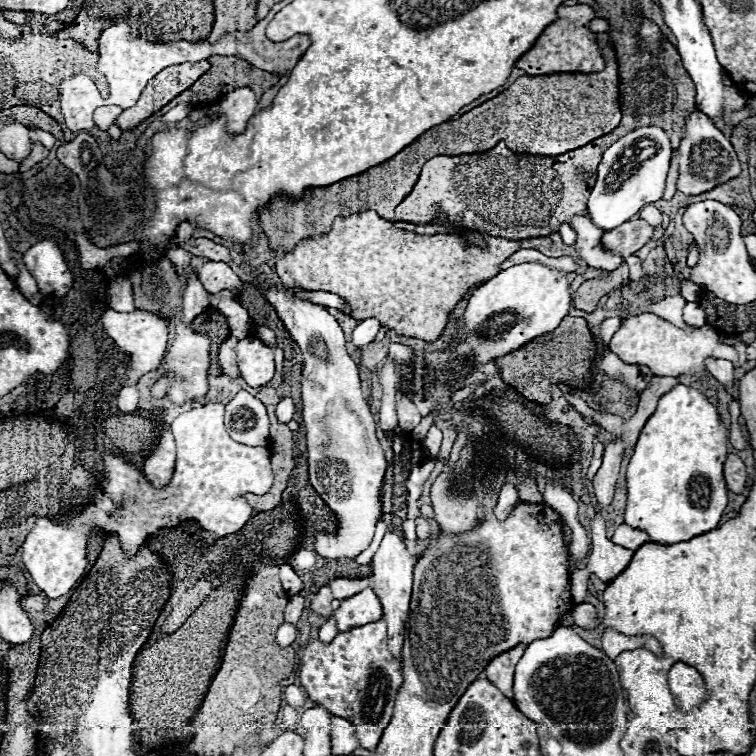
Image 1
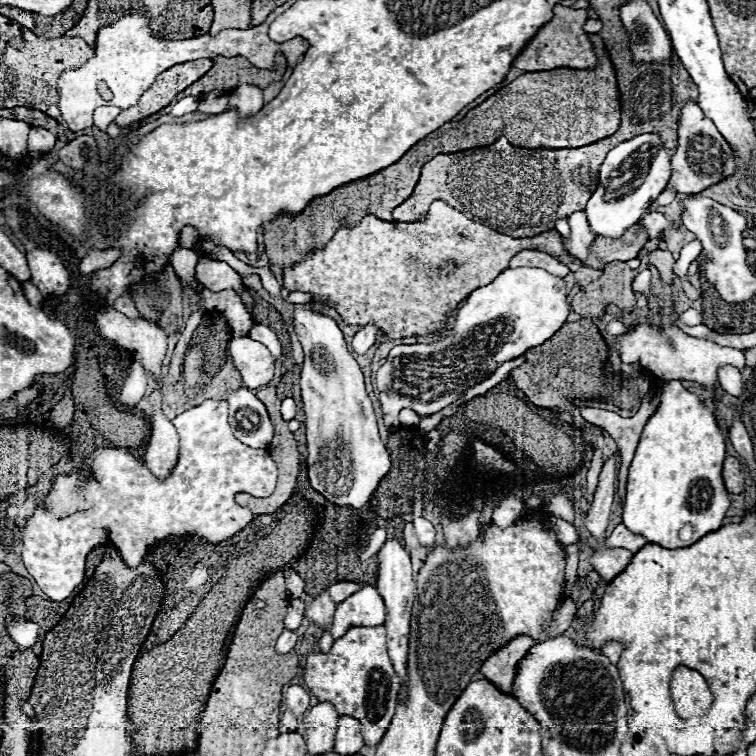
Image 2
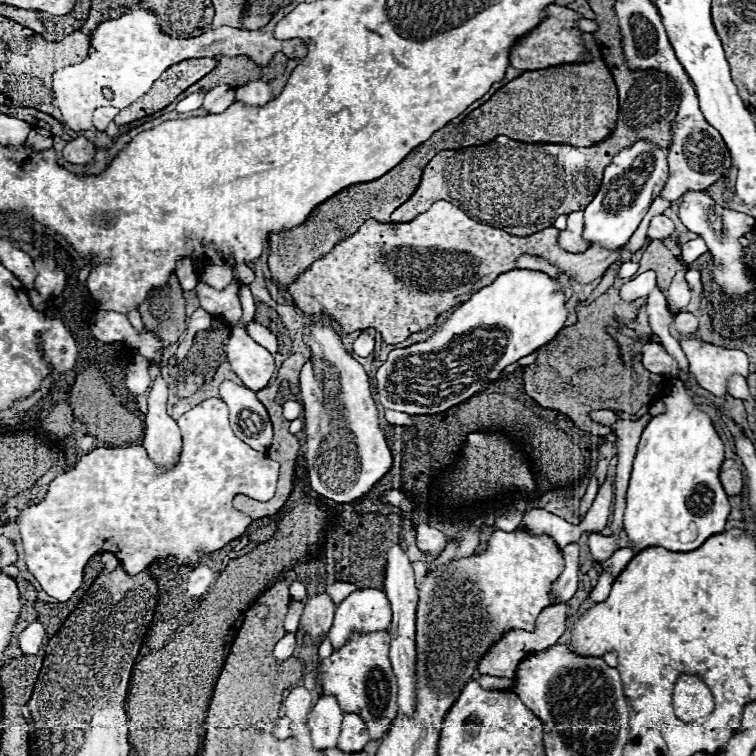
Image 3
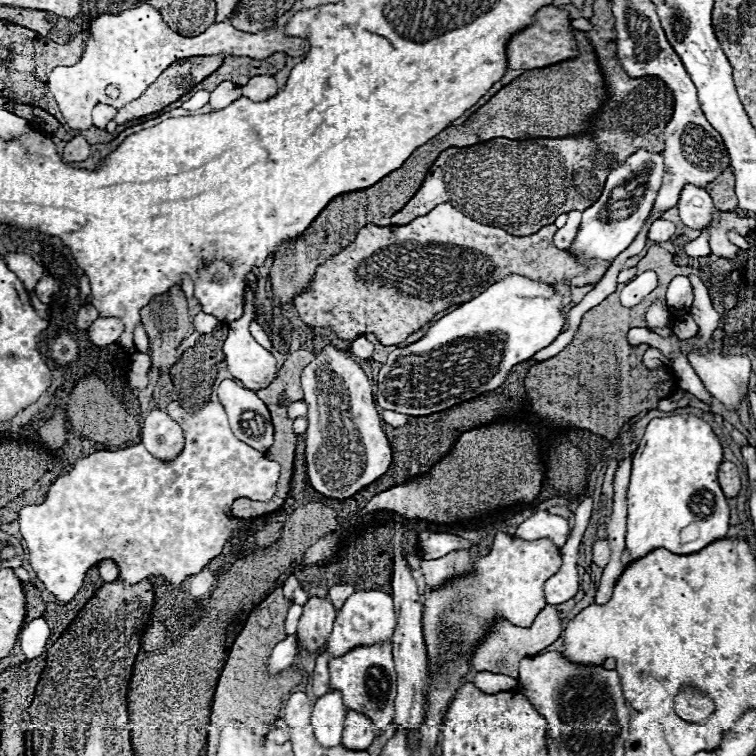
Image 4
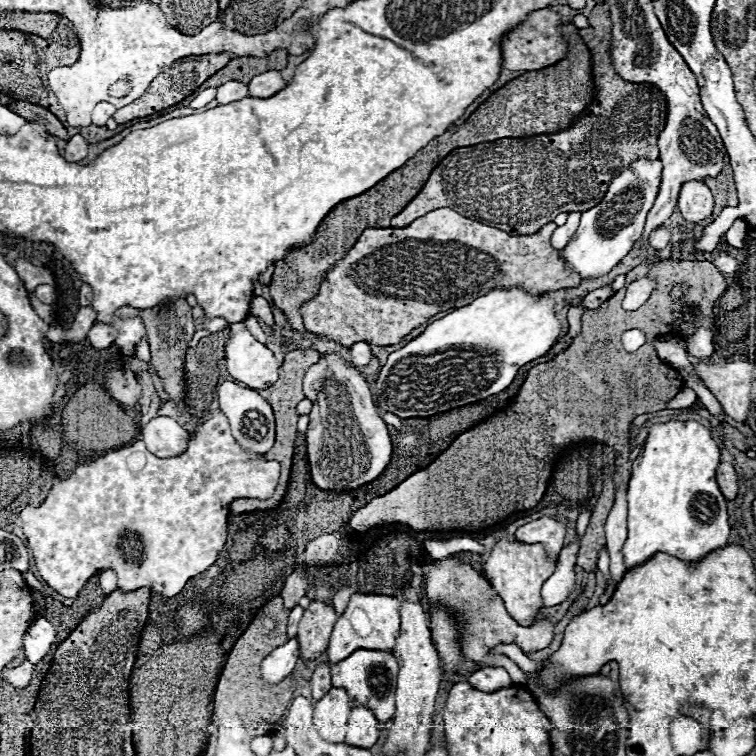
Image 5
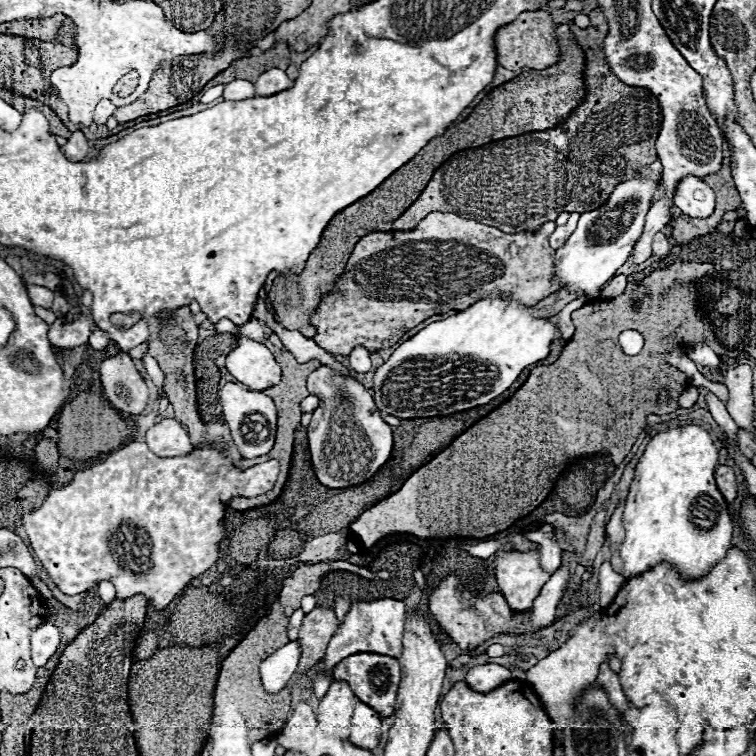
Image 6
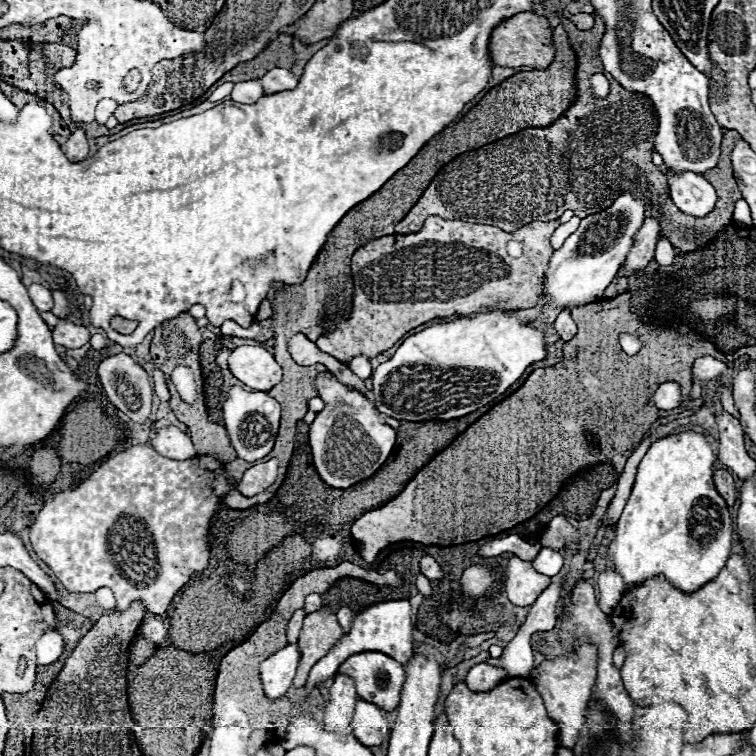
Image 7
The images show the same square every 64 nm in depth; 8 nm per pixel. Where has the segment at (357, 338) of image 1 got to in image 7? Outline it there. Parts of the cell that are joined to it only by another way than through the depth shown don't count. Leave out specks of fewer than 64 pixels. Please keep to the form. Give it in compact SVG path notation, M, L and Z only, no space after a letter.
M356 356L354 360L350 360L348 362L348 368L358 376L358 378L362 378L362 380L366 380L370 374L372 374L372 366L370 366L370 360L366 358L366 356Z

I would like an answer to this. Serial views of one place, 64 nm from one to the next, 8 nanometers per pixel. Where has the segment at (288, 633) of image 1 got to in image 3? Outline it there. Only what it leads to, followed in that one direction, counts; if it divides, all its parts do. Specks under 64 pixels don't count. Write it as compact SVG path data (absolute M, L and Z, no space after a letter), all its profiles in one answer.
M286 634L284 638L280 638L280 640L276 642L274 658L282 662L282 660L286 660L288 656L292 656L294 648L296 648L296 636L294 636L294 634Z

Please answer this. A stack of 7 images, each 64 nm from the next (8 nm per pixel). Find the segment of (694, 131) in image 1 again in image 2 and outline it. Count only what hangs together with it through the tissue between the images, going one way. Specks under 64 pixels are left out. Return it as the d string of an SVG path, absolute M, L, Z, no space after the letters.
M686 102L680 114L678 126L678 148L672 156L672 182L674 192L682 194L698 194L736 172L736 160L730 144L722 138L722 134L714 128L712 120L706 120L702 110L694 102Z

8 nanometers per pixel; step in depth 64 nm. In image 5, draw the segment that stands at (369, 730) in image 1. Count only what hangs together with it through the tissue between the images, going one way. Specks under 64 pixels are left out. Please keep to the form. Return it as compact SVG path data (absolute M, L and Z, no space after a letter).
M358 650L348 658L330 666L332 686L344 688L354 706L364 706L374 712L380 724L386 724L394 718L394 694L396 694L396 676L398 664L388 650Z

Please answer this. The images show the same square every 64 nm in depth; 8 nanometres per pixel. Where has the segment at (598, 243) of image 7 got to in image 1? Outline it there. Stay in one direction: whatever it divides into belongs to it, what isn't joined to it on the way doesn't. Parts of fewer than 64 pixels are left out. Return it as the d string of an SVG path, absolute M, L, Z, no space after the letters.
M642 126L626 136L618 138L604 154L598 164L598 178L588 200L590 220L604 232L628 222L646 204L656 202L664 194L664 182L670 166L670 138L658 126Z

